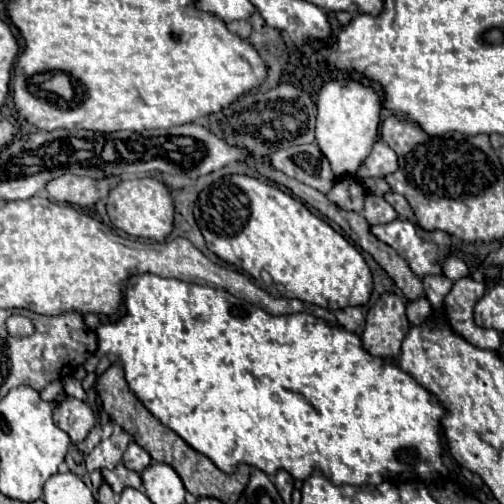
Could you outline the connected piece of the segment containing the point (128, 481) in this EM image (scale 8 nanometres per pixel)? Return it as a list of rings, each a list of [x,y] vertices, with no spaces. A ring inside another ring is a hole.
[[[123,464],[115,466],[113,470],[103,470],[103,478],[113,488],[115,494],[121,494],[123,488],[127,488],[127,486],[143,490],[143,486],[141,486],[141,474],[125,468]]]

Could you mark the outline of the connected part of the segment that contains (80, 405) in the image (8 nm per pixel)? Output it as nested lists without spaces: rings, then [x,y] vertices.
[[[65,396],[63,400],[57,402],[57,406],[53,410],[53,420],[61,430],[65,430],[69,434],[73,444],[85,440],[85,436],[89,434],[89,430],[95,424],[93,410],[85,402],[77,400],[73,396]]]

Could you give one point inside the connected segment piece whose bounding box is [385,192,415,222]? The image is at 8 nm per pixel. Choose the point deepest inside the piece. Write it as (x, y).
(397, 201)

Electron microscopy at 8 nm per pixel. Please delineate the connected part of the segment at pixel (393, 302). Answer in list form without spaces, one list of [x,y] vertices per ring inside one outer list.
[[[385,292],[365,318],[365,330],[361,334],[363,348],[387,360],[397,360],[401,342],[411,324],[405,316],[405,302],[393,292]]]

